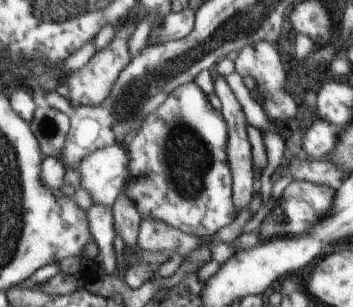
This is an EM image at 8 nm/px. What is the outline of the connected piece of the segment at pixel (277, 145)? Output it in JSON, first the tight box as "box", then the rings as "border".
{"box":[260,130,285,203],"border":[[[262,130],[262,141],[267,155],[266,166],[262,169],[260,175],[261,181],[261,197],[263,203],[268,202],[273,184],[271,178],[276,169],[280,167],[280,163],[284,158],[285,140],[275,131]]]}

